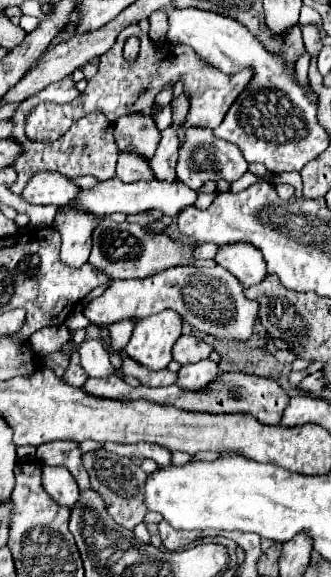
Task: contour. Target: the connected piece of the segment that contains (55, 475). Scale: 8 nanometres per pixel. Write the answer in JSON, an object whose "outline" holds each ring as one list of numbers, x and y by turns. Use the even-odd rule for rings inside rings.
{"outline":[[44,465,42,471,42,485,52,495,52,499,68,509,76,505,76,499,80,495,80,489,76,485,76,479,72,479,70,471,66,467,48,467]]}

